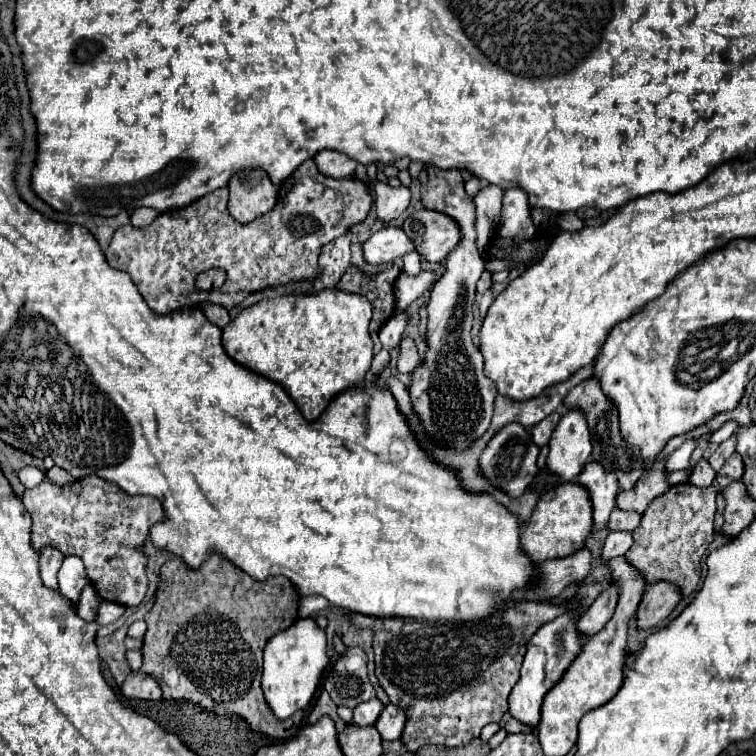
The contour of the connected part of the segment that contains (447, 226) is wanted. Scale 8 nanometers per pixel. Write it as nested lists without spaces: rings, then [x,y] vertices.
[[[419,209],[415,215],[409,215],[403,223],[403,231],[409,233],[417,253],[431,263],[441,263],[447,253],[457,247],[461,237],[451,217],[429,209]]]

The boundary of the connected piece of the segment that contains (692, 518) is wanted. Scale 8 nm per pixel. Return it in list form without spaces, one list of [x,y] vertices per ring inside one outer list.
[[[679,483],[649,505],[637,529],[631,531],[633,545],[625,553],[625,559],[645,577],[647,585],[657,581],[675,583],[681,597],[689,597],[701,577],[701,557],[713,541],[713,517],[715,517],[715,487],[695,487],[691,483]]]

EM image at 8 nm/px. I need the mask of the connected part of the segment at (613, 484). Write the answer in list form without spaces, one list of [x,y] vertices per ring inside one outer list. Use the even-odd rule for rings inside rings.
[[[591,461],[577,477],[577,483],[589,491],[593,505],[593,533],[595,533],[607,525],[609,515],[615,509],[615,497],[619,493],[617,477],[613,477],[613,473],[605,471],[601,465],[593,465]]]

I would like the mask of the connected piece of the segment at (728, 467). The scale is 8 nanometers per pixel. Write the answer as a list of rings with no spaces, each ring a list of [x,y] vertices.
[[[733,453],[733,457],[729,457],[725,465],[717,471],[717,481],[725,489],[729,483],[739,481],[741,475],[743,475],[743,459],[739,453]]]

